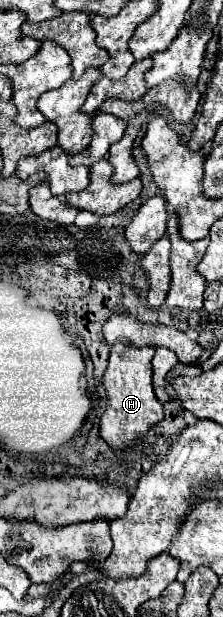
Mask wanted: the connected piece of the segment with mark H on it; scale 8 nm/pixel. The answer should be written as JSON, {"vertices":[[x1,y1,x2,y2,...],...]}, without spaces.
{"vertices":[[128,339,110,345,108,367,102,383,106,389,106,411,100,417,100,437,108,445,122,449,142,437,152,425,162,421,162,405,152,391,152,357,156,347,136,347]]}

